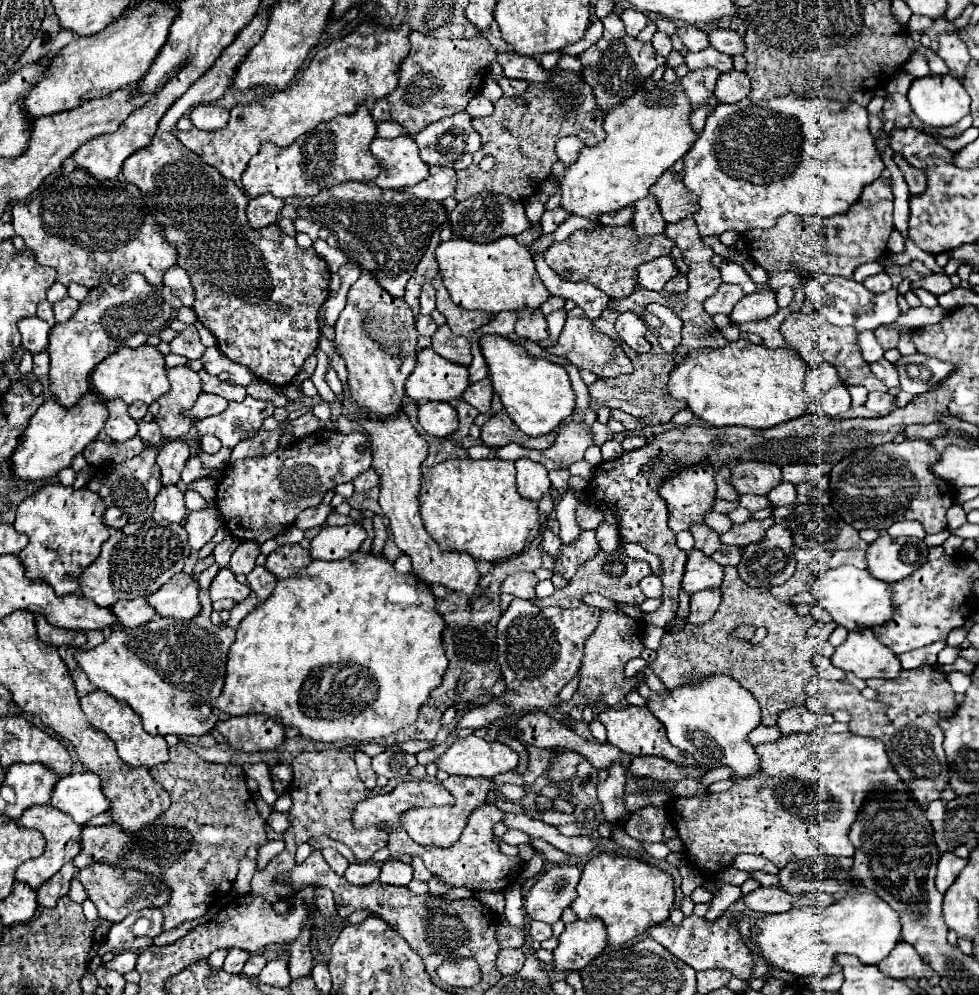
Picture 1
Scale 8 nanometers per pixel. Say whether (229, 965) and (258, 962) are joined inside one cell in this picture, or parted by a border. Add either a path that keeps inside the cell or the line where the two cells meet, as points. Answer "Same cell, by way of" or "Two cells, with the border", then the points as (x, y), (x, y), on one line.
Two cells, with the border (243, 974), (243, 968), (246, 965), (246, 962), (250, 959), (251, 955)

